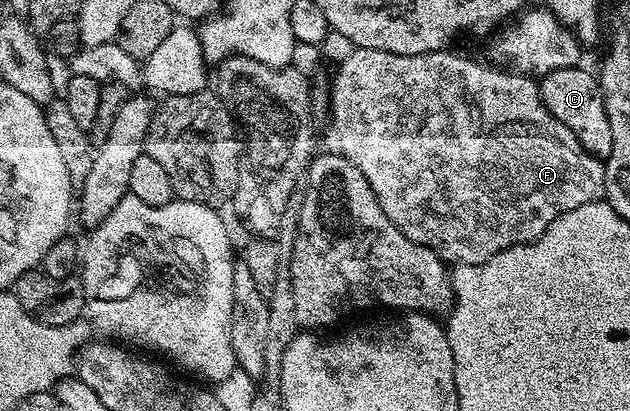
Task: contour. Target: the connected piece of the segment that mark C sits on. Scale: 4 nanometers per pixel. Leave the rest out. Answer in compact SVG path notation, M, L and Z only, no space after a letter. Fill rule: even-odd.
M582 68L557 69L545 74L540 81L542 102L557 121L564 123L564 127L568 127L572 135L576 135L583 149L587 149L593 157L605 159L612 151L612 131L608 127L604 99L598 86L597 76L591 70L589 73Z

